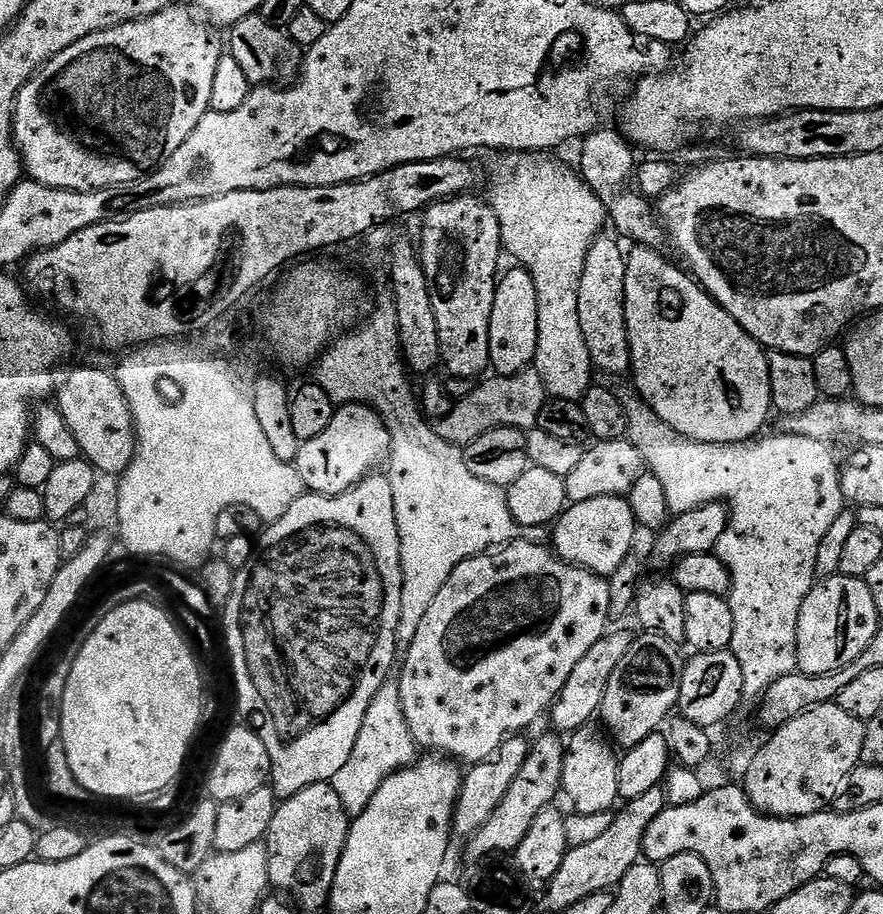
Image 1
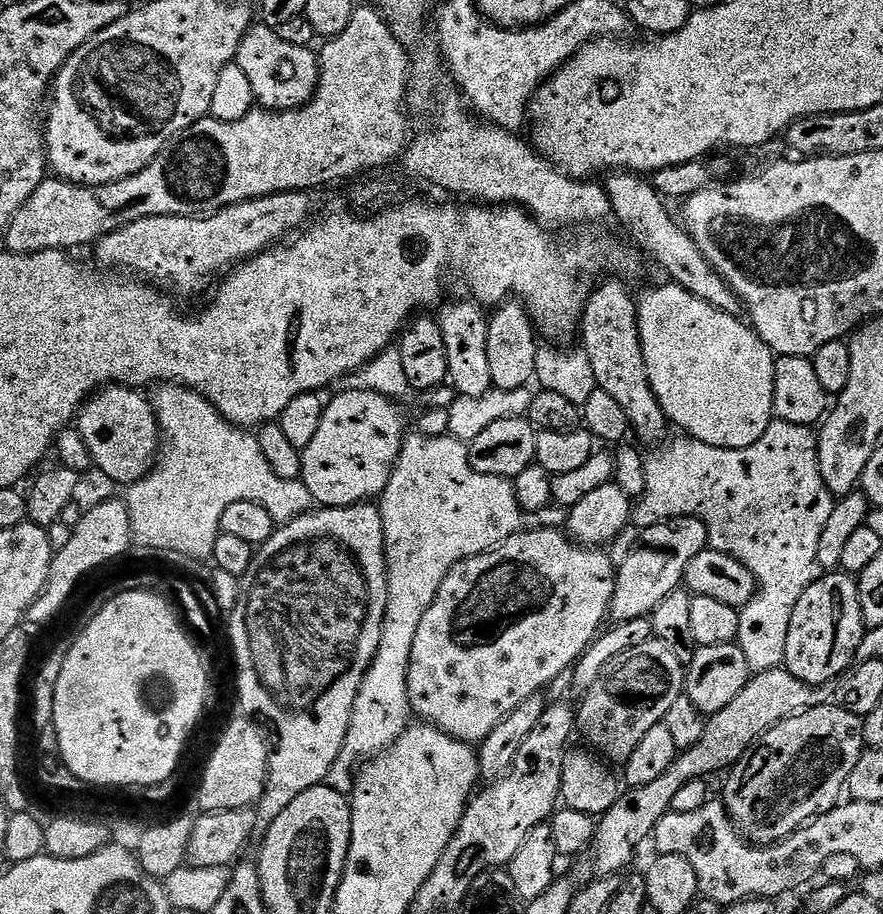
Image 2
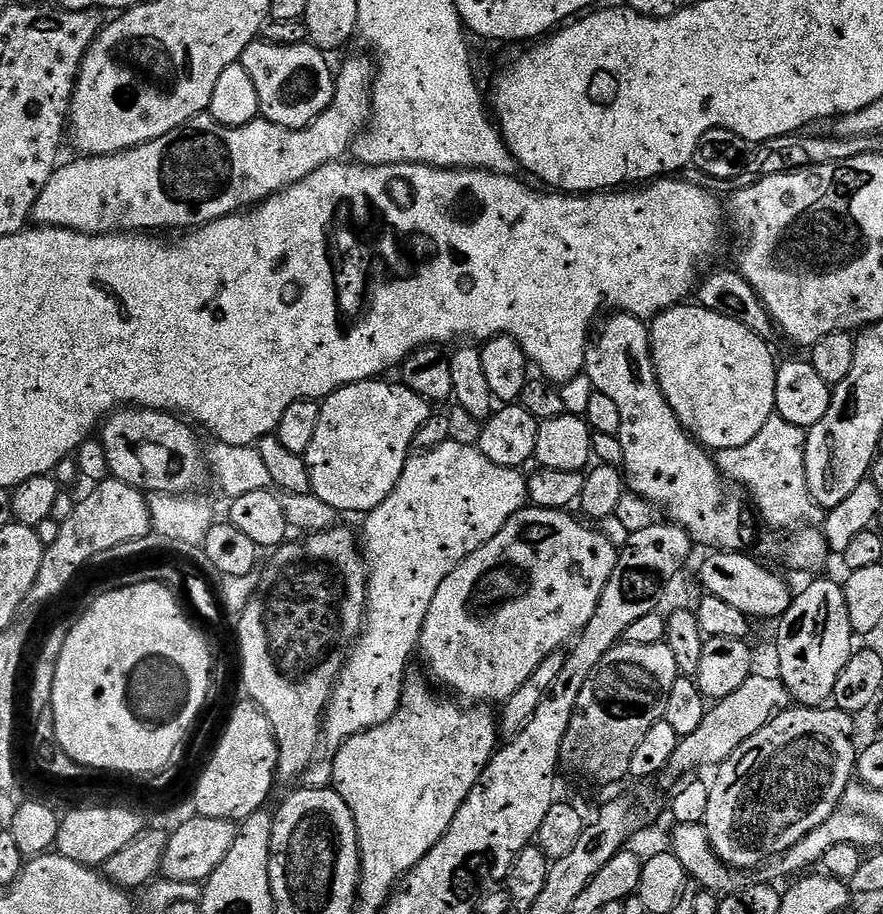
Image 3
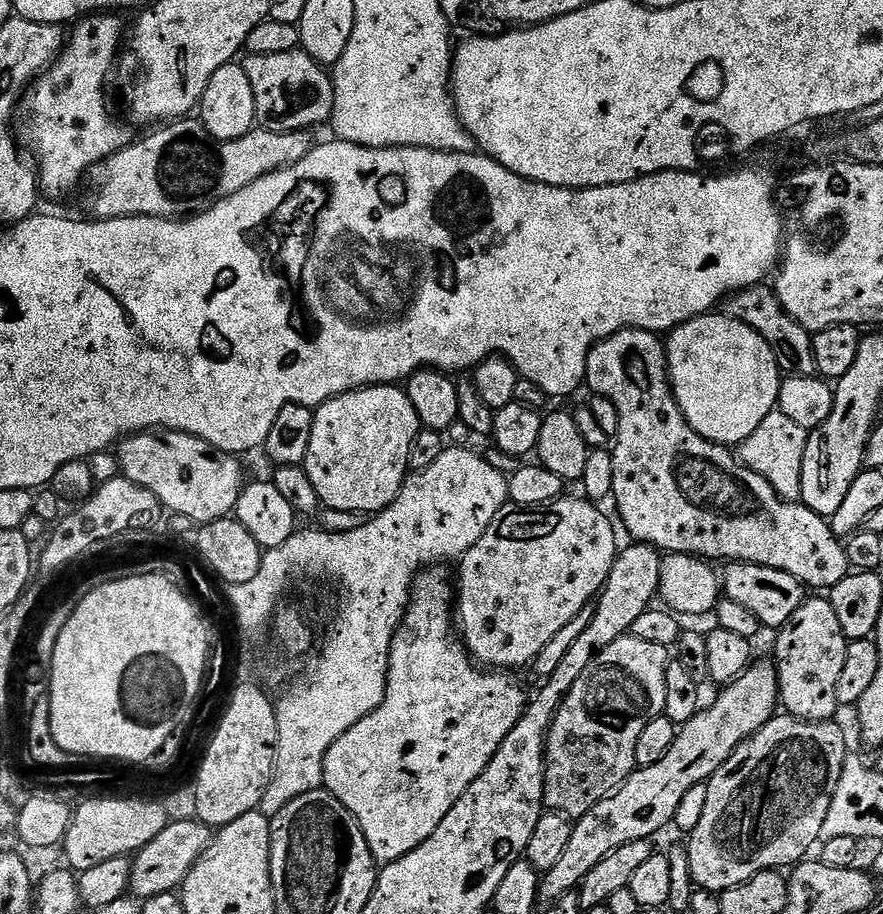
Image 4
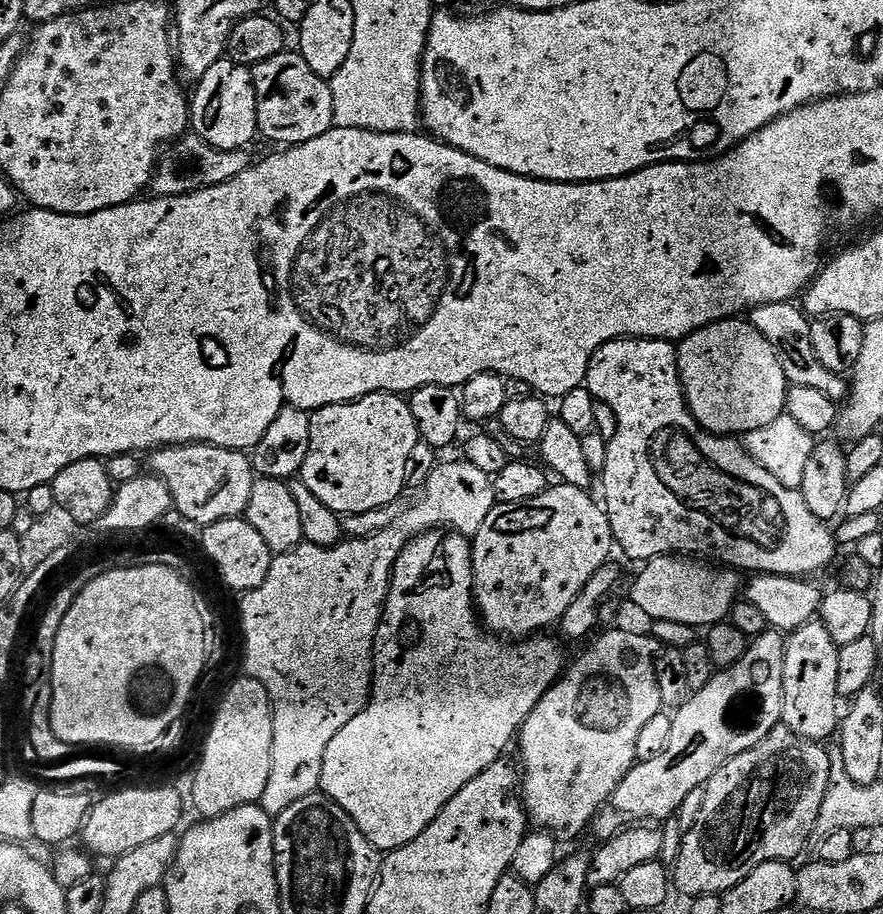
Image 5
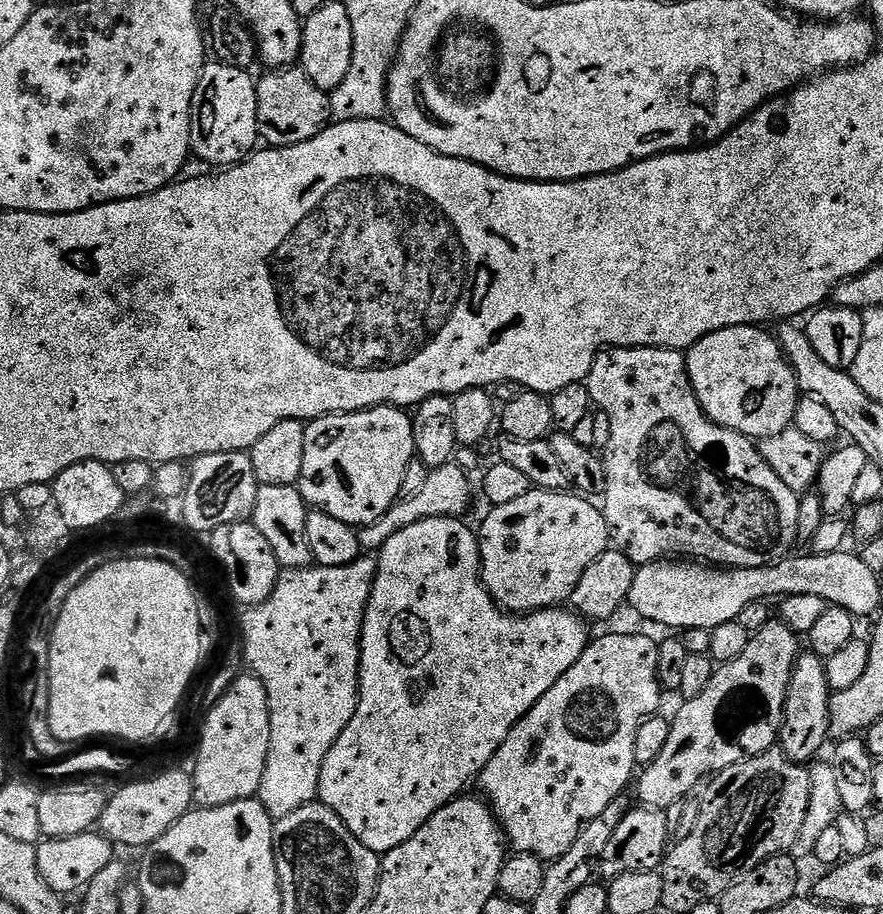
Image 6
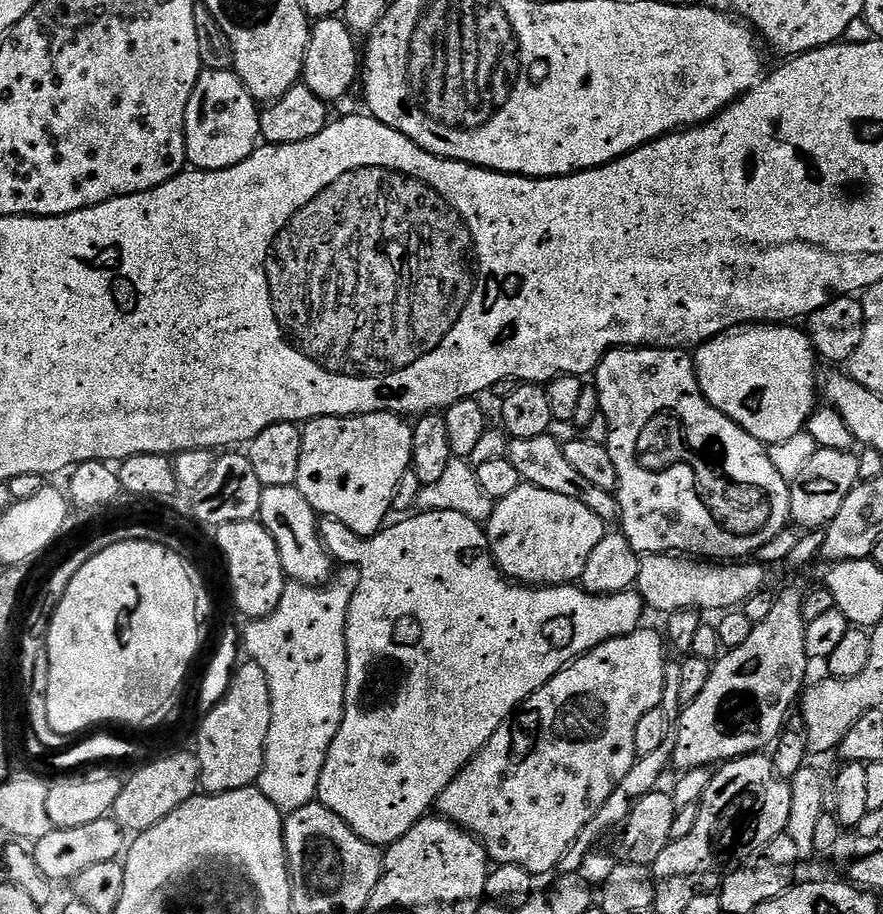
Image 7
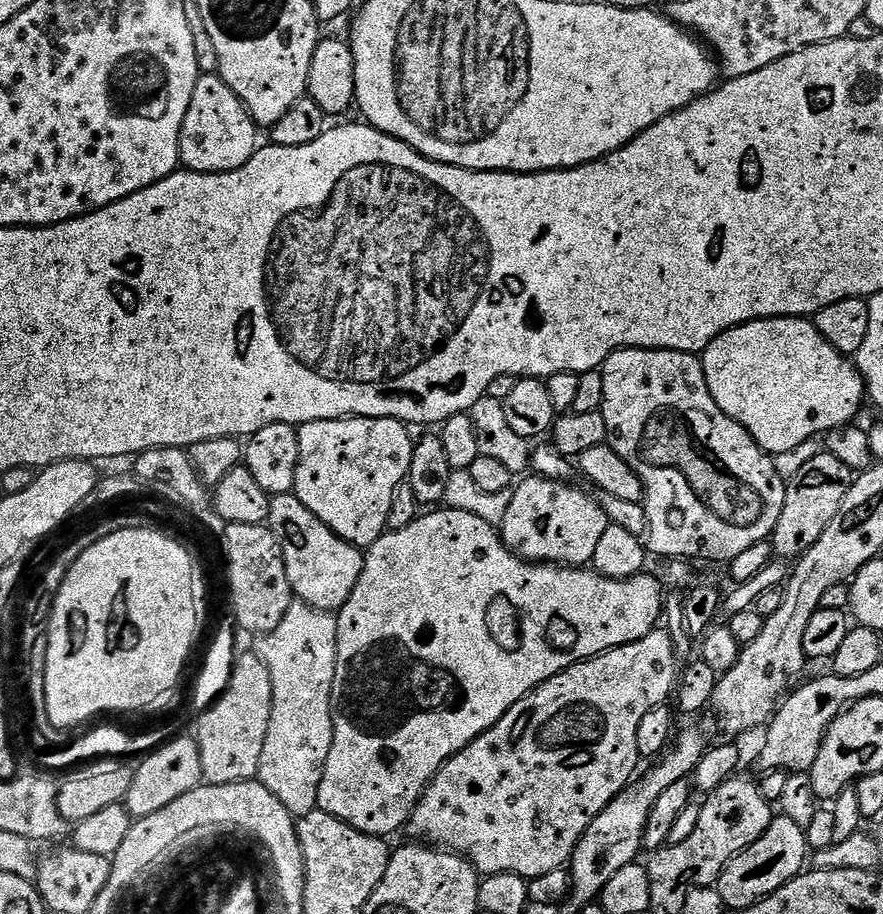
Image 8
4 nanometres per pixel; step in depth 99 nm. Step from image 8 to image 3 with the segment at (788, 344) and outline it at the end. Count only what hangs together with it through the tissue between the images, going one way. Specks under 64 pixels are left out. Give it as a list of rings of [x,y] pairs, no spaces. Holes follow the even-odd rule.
[[[685,302],[667,308],[650,324],[652,361],[666,402],[680,419],[684,431],[691,434],[705,449],[746,446],[766,426],[775,413],[775,382],[778,360],[772,357],[772,344],[754,334],[735,318],[722,318],[714,310],[701,308],[699,303]]]

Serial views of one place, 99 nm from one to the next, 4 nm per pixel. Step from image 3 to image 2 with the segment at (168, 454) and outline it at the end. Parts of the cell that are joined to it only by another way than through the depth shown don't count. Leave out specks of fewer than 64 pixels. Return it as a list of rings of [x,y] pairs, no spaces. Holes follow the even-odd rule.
[[[110,384],[92,393],[78,413],[78,427],[90,454],[95,471],[104,472],[116,484],[137,484],[158,459],[158,445],[162,437],[156,422],[153,401],[144,397],[143,391],[123,384]]]

